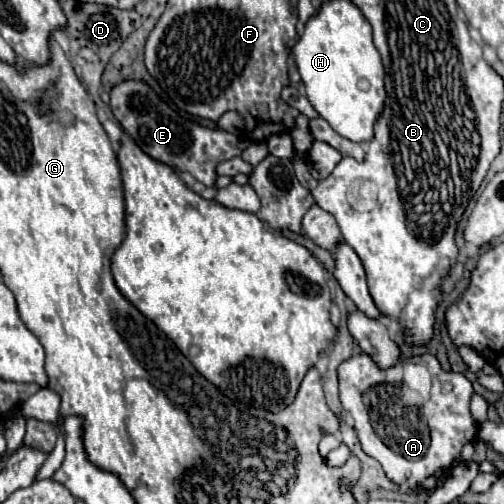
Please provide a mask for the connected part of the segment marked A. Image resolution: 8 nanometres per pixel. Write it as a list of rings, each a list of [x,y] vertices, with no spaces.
[[[361,353],[337,367],[339,397],[343,409],[353,419],[363,451],[383,465],[391,481],[397,485],[409,483],[409,487],[417,487],[425,477],[449,467],[459,457],[461,447],[477,439],[477,423],[469,411],[469,399],[473,395],[471,381],[463,373],[443,371],[439,361],[429,353],[421,355],[421,363],[431,371],[431,393],[417,421],[399,419],[393,411],[393,385],[401,385],[403,381],[401,363],[381,369],[367,353]]]

